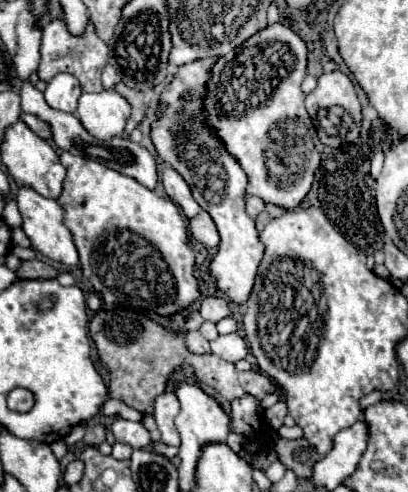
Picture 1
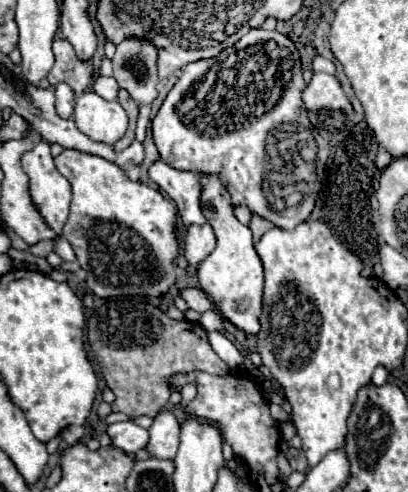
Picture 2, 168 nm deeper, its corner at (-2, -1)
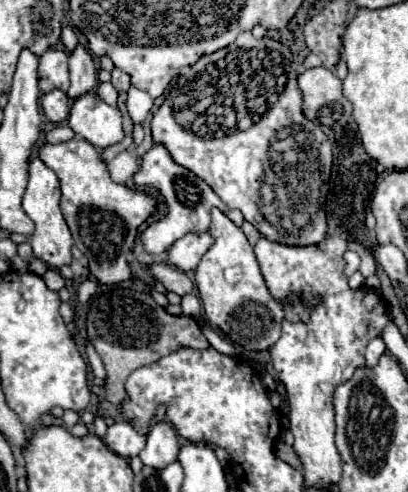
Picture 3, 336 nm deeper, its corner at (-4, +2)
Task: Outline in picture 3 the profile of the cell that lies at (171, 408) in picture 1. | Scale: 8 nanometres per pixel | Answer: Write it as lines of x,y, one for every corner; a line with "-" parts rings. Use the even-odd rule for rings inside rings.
159,421
147,435
147,447
139,453
139,459
143,465
149,465
153,469
163,469
165,465
171,465
177,461
179,453
179,439
171,425

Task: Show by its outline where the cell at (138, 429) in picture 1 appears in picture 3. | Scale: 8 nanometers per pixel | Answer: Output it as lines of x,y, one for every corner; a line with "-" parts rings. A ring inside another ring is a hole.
117,421
107,429
107,435
105,435
103,441
119,457
131,459
131,457
141,453
147,437
139,435
127,421

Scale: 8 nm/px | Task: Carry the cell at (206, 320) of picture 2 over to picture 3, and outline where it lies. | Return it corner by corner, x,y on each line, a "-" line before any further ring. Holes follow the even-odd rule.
193,293
181,297
181,311
183,311
183,315
187,315
187,317
201,319
201,301
199,301
199,297
193,295

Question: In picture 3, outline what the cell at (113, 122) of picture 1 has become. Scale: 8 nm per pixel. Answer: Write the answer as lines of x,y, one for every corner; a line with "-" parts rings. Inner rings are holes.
93,91
73,101
67,123
75,135
97,149
105,149
123,139
119,109
101,101

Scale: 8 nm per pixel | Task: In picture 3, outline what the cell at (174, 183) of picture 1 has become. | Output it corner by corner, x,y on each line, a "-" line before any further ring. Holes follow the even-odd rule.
155,143
145,155
143,155
143,161
141,161
141,167
139,171
133,175
133,181
137,187
153,187
157,189
163,199
165,199
165,205
167,205
167,213
163,219
159,219
157,223
151,223
147,225
143,231
141,231
141,243
143,243
143,249
151,255
159,255
163,251
167,251
177,239
181,239
183,235
187,233
205,233
209,229
209,223
211,223
211,209
217,207
221,209
223,213
229,211
229,207
215,195
215,191
203,181
199,179
195,173
191,173
189,169
177,165
169,151

